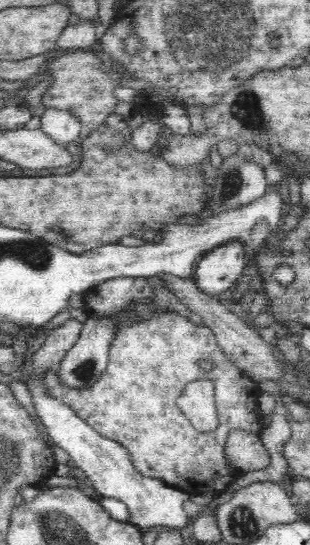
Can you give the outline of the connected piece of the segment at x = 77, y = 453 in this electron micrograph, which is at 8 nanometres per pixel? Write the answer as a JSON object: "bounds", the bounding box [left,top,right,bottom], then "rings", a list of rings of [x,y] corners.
{"bounds":[25,374,189,529],"rings":[[[32,374],[25,385],[33,396],[33,403],[38,417],[46,426],[50,440],[59,448],[68,452],[71,462],[84,472],[90,492],[98,499],[118,497],[128,506],[128,523],[138,528],[165,526],[169,529],[181,529],[187,526],[189,516],[183,509],[183,502],[189,499],[188,492],[168,485],[156,478],[143,476],[134,466],[131,457],[118,442],[104,438],[104,435],[93,430],[85,419],[69,406],[59,403],[49,395],[43,378]]]}

